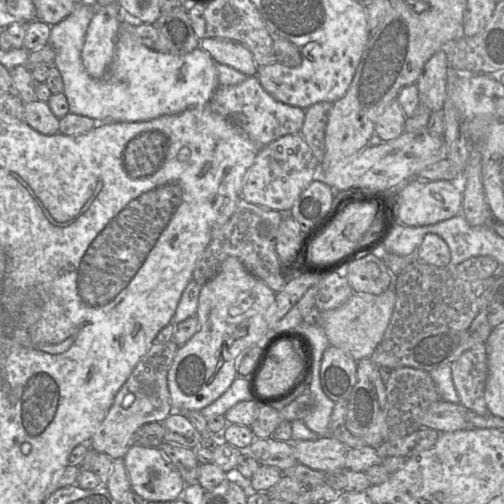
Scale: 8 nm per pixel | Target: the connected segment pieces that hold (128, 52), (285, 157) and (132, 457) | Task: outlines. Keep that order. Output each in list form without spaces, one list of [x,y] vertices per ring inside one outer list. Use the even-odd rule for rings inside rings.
[[[79,4],[67,18],[51,26],[47,44],[55,51],[53,65],[62,76],[71,114],[92,118],[97,123],[146,122],[208,105],[220,84],[216,62],[200,46],[185,55],[161,53],[120,32],[106,78],[92,78],[83,65],[81,53],[95,12],[96,7]]]
[[[300,134],[285,135],[260,149],[243,179],[241,199],[262,208],[289,213],[317,174],[318,162],[303,137]]]
[[[132,445],[123,459],[131,490],[140,497],[148,502],[181,498],[187,484],[158,447]]]

